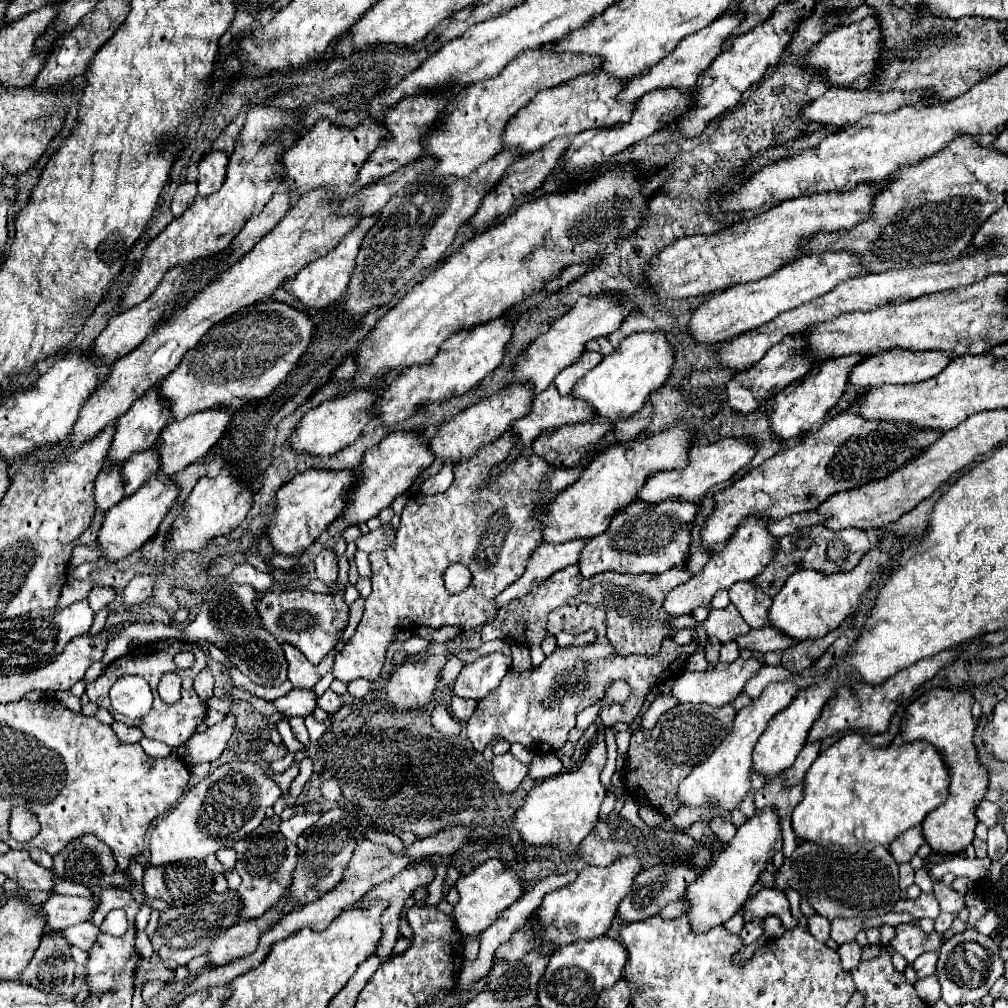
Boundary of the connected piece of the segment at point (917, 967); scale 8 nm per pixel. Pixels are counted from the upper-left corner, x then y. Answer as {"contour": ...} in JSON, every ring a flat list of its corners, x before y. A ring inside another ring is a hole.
{"contour":[[929,952,929,954,921,954,911,966,913,966,917,978,927,978,927,976,935,974,935,964,937,964,937,954]]}

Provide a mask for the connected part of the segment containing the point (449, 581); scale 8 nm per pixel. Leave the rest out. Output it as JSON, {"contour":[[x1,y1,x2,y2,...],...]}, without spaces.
{"contour":[[451,564,445,570,445,588,449,592,461,592,471,582,471,572,461,564]]}

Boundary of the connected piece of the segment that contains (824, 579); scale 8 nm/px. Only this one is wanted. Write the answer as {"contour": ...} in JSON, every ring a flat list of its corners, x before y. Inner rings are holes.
{"contour":[[887,536,877,548,869,550,851,572,839,572,831,576,823,576,815,570,795,572,773,596,773,604,769,608,769,626,779,628,781,634,795,642,823,638,859,608,859,596,869,588,871,580,877,578,881,564,887,564,889,556,897,552,897,544,899,540,895,536]]}

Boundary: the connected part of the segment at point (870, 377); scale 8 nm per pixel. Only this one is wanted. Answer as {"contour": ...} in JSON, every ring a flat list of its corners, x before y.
{"contour":[[881,350,877,354,869,354,863,358,849,376,849,386,853,388,873,388,873,386,883,386,883,384,913,384,913,382,923,382,933,376,937,376,945,366,949,364,947,354,943,352,915,352,915,350]]}

